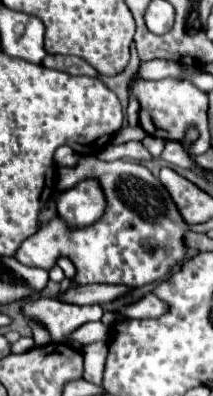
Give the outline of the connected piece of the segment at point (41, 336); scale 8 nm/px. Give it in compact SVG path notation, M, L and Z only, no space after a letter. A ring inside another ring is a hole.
M30 324L32 326L32 337L35 343L35 346L44 346L50 342L50 334L48 334L48 330L44 328L44 326L40 326L40 324Z

